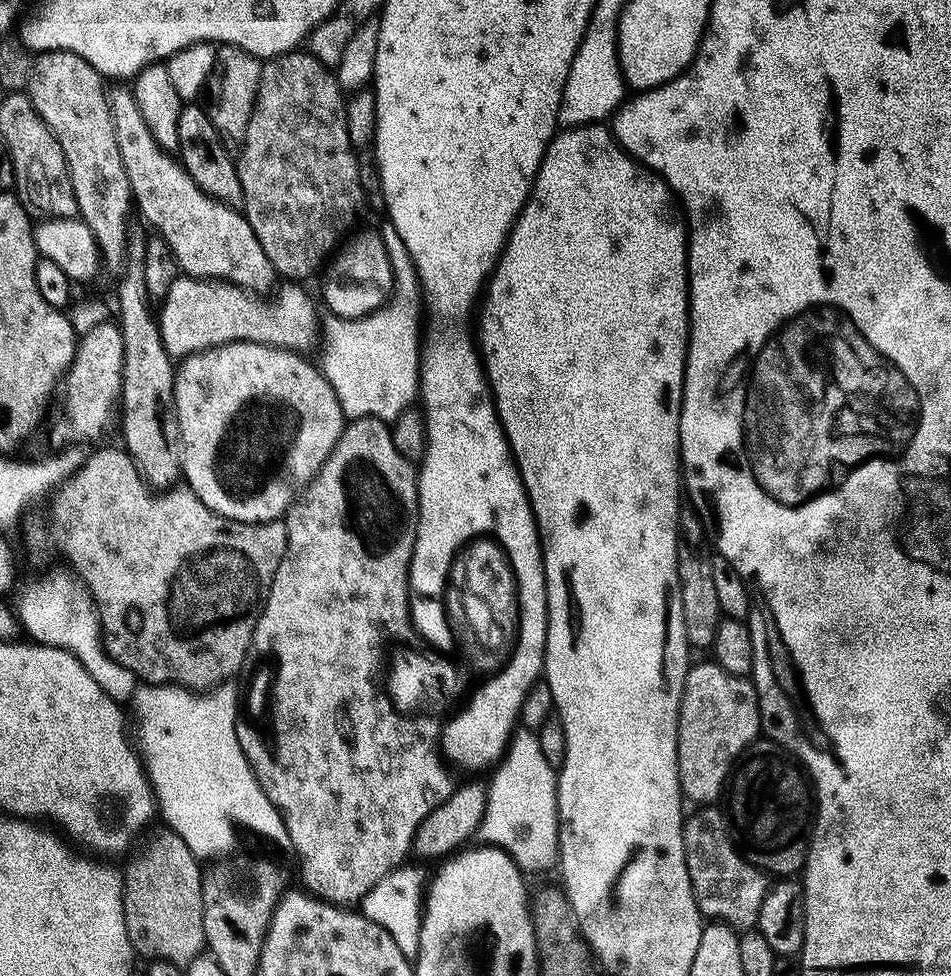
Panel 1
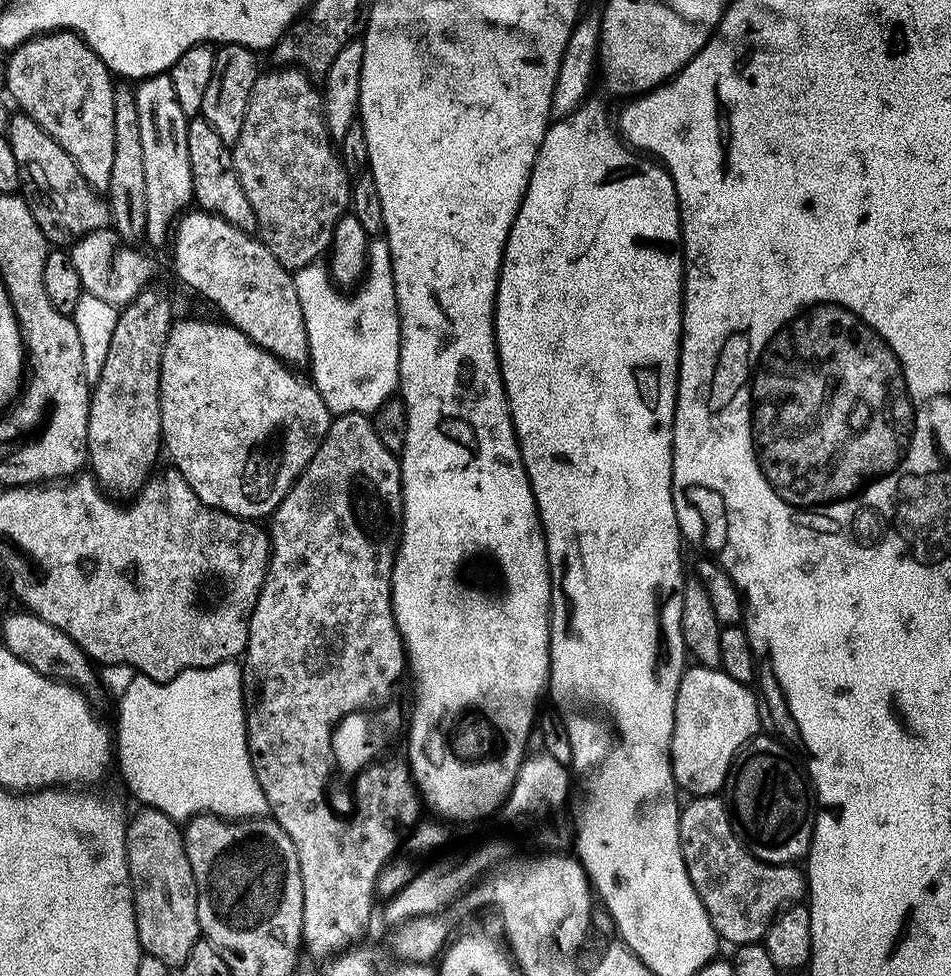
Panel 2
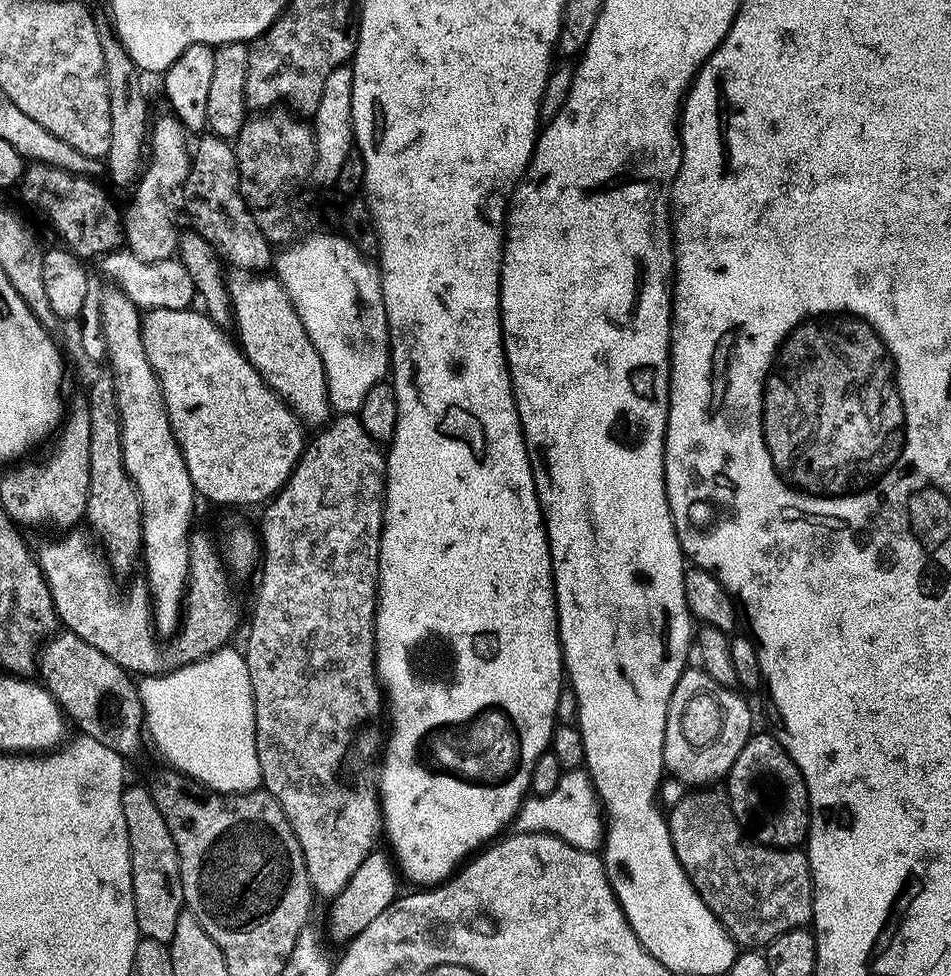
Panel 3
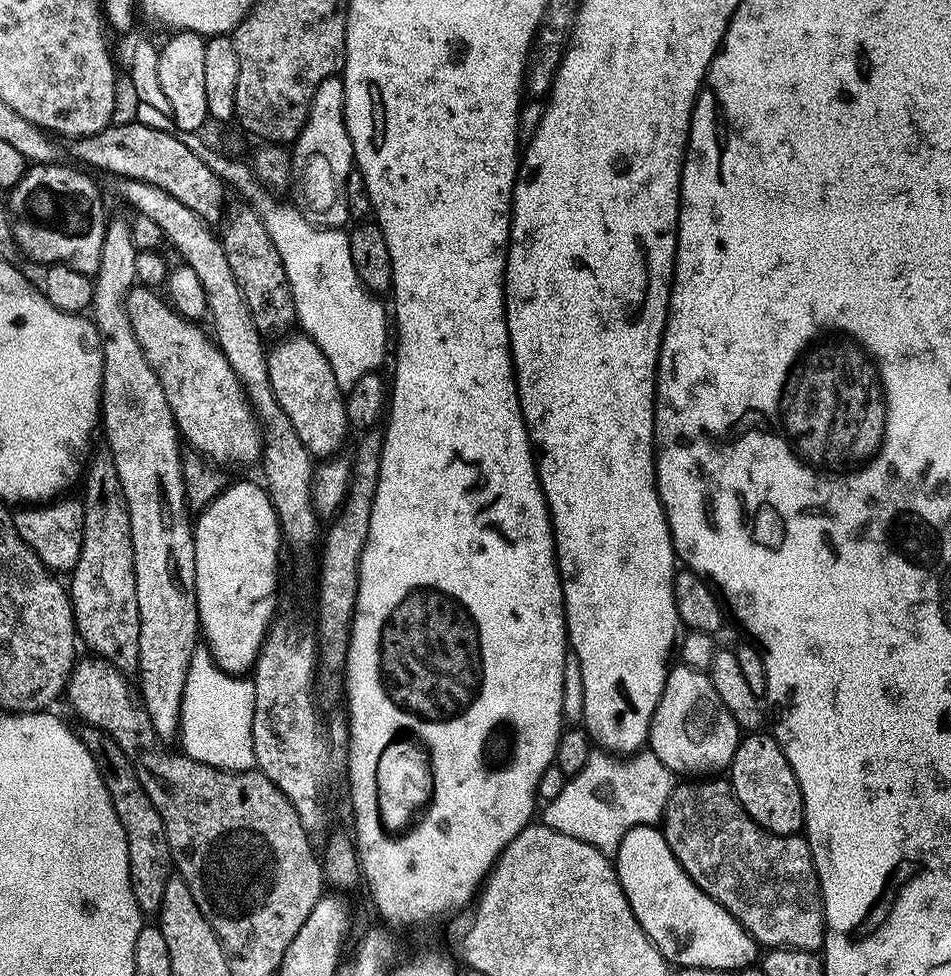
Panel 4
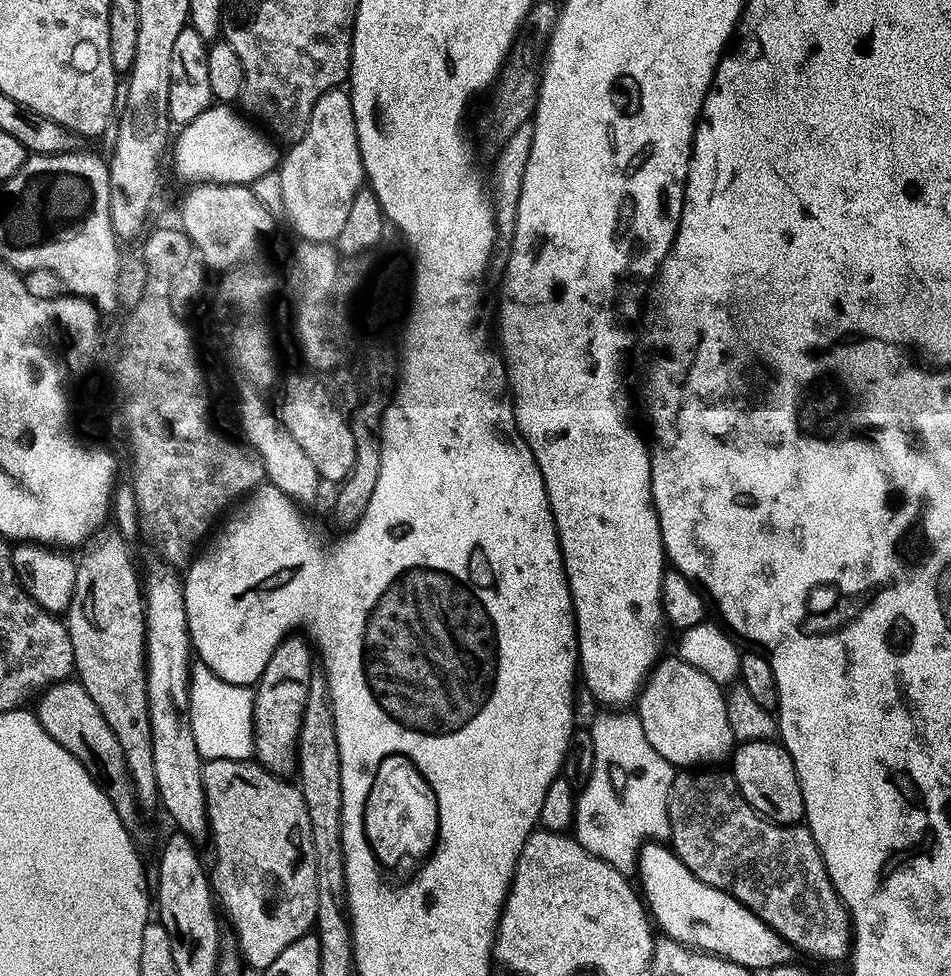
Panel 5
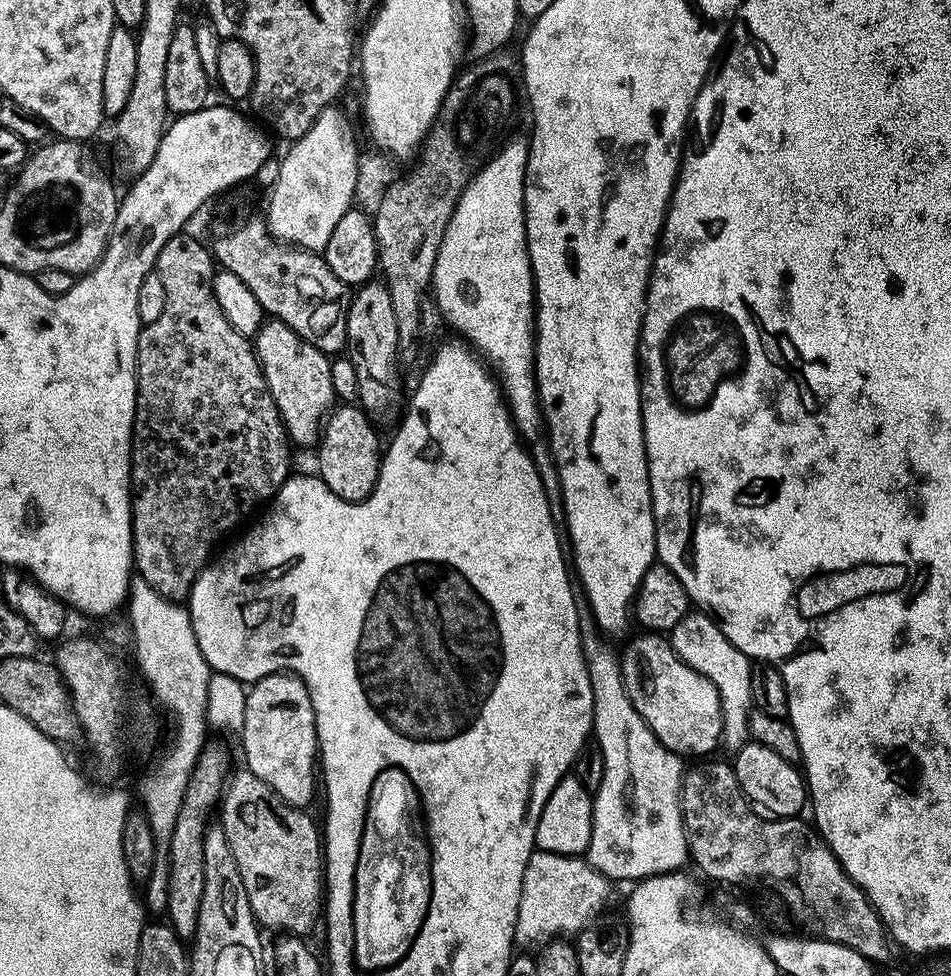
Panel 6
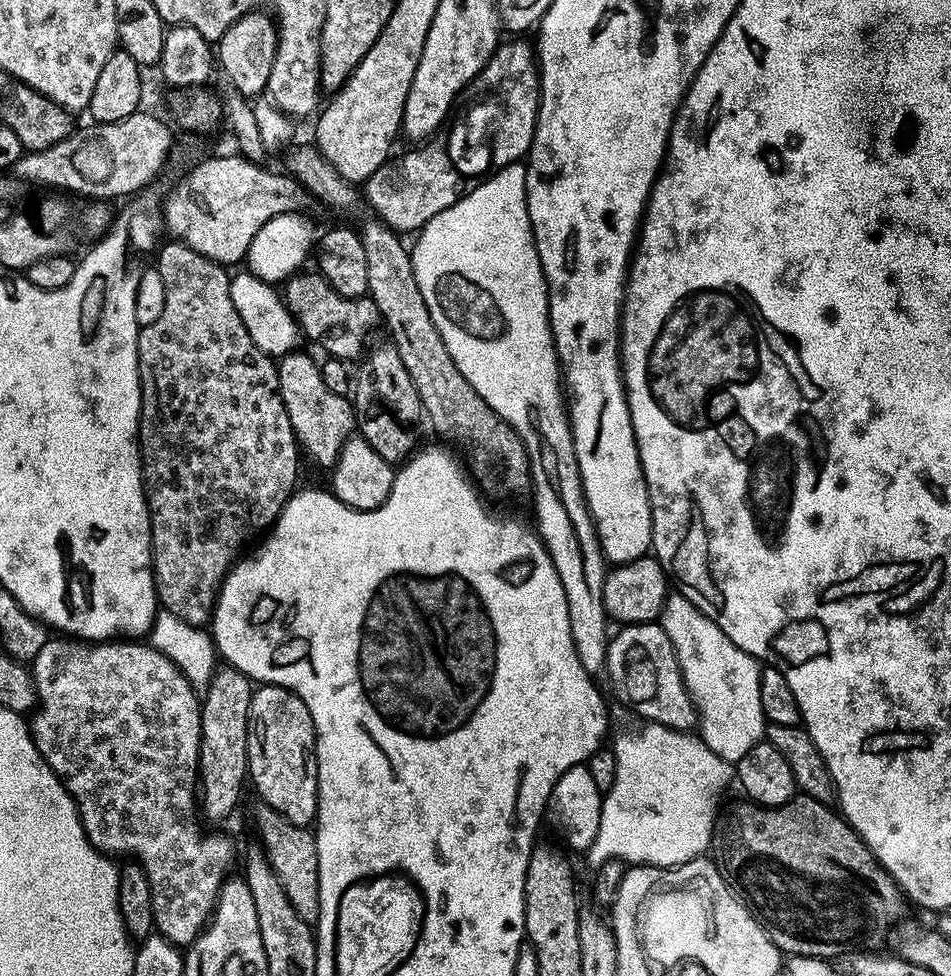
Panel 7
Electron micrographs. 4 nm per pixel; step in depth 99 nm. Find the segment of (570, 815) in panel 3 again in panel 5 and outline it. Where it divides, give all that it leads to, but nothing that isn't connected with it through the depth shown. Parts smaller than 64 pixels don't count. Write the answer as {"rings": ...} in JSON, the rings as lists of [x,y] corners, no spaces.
{"rings":[[[604,710],[590,724],[594,742],[594,770],[575,797],[574,838],[587,852],[614,866],[614,870],[632,874],[637,871],[640,850],[645,844],[664,842],[670,837],[668,799],[674,765],[666,762],[666,758],[662,758],[662,754],[658,754],[658,750],[646,742],[646,730],[642,730],[639,715],[627,716],[626,713],[624,710]]]}

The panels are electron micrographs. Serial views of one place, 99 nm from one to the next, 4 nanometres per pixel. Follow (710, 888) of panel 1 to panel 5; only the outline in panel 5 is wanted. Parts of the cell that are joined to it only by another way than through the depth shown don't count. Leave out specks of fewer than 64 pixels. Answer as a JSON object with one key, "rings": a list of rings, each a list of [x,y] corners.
{"rings":[[[680,770],[673,775],[668,799],[670,847],[702,882],[730,894],[793,949],[820,960],[840,960],[852,951],[848,908],[834,890],[826,862],[803,823],[773,824],[758,815],[738,790],[731,771]]]}

